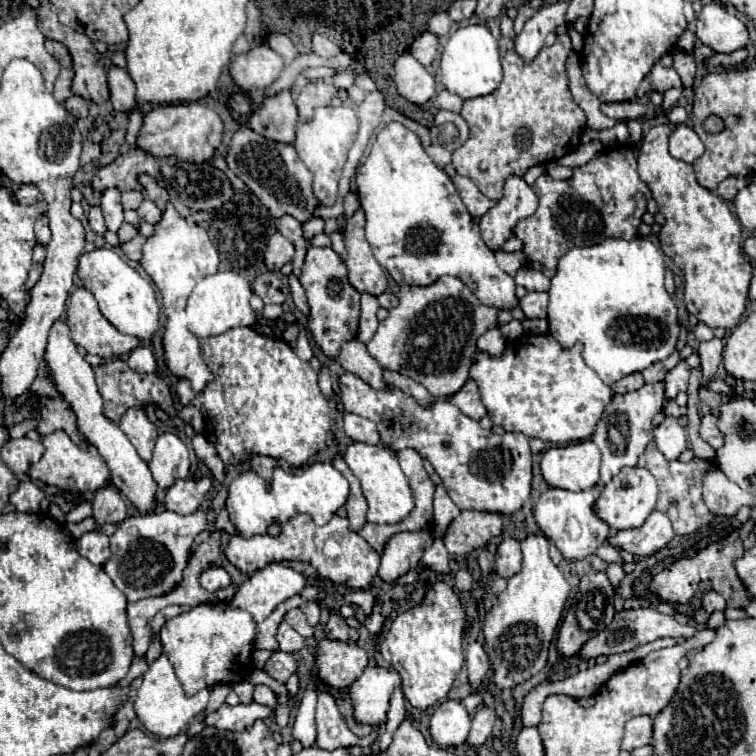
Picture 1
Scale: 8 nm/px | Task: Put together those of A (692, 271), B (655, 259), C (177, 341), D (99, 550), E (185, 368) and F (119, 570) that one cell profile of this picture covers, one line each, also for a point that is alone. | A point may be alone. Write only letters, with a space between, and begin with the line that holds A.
A
B
C E
D
F

